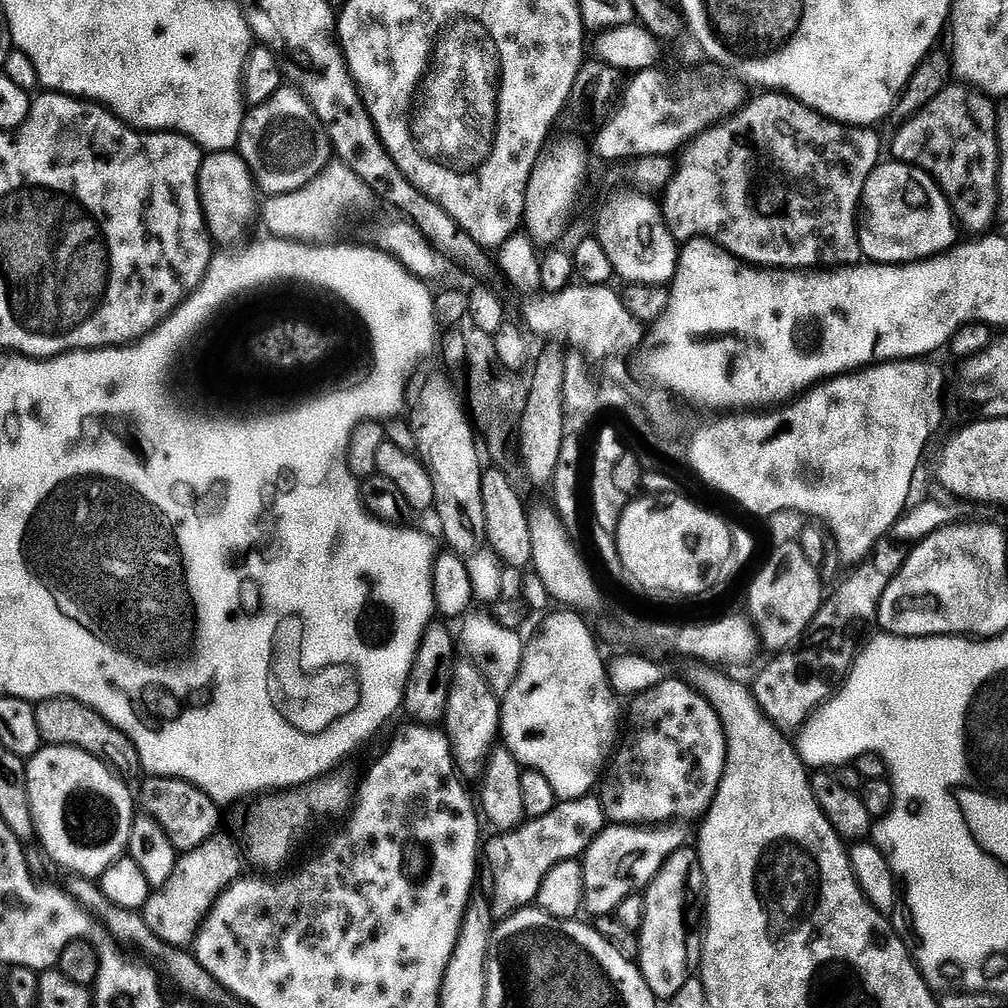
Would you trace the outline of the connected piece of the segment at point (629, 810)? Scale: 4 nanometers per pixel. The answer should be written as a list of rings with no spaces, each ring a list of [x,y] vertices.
[[[665,678],[631,701],[632,713],[629,716],[627,713],[626,731],[598,788],[604,815],[613,825],[668,826],[673,822],[686,822],[684,820],[699,821],[716,797],[728,757],[724,727],[710,702],[699,696],[691,684],[680,680]]]

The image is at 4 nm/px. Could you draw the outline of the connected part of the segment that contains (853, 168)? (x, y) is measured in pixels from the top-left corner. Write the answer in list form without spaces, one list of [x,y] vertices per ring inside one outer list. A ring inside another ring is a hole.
[[[768,90],[764,96],[756,96],[747,101],[740,111],[729,116],[727,120],[706,129],[695,137],[683,149],[682,155],[679,157],[680,168],[675,169],[674,175],[668,181],[663,189],[664,200],[663,207],[666,209],[666,215],[671,220],[676,220],[676,224],[680,224],[680,220],[684,220],[684,216],[688,216],[688,224],[696,224],[696,228],[688,228],[688,232],[692,232],[692,240],[700,239],[696,232],[707,232],[705,240],[713,240],[715,244],[725,248],[732,256],[737,256],[739,260],[753,266],[761,266],[764,268],[782,268],[785,270],[816,270],[821,266],[851,266],[861,263],[862,253],[860,251],[860,233],[858,231],[858,213],[862,208],[862,195],[864,193],[864,183],[868,180],[868,175],[875,170],[876,165],[881,163],[880,156],[880,138],[874,133],[871,127],[853,128],[850,124],[839,124],[837,120],[831,120],[828,116],[816,112],[810,106],[806,106],[800,100],[794,99],[779,90]],[[764,118],[776,118],[778,120],[778,146],[780,146],[780,166],[774,166],[774,178],[760,178],[762,188],[754,188],[752,182],[746,176],[746,152],[744,148],[740,148],[740,144],[748,138],[748,130],[758,130]]]

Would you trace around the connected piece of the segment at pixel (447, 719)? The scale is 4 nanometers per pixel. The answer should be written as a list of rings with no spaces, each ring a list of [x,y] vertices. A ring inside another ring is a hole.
[[[460,662],[455,665],[442,728],[452,747],[456,767],[461,773],[479,773],[492,749],[497,747],[500,736],[501,703],[501,697],[489,686],[484,673],[475,664]]]

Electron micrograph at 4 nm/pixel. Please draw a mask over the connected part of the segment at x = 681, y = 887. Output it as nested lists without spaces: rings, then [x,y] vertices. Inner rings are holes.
[[[685,846],[669,854],[669,858],[658,870],[644,898],[644,921],[638,929],[640,936],[640,960],[638,967],[646,978],[646,986],[661,1001],[672,999],[690,979],[688,972],[688,920],[696,916],[696,896],[692,887],[701,883],[698,871],[698,852],[695,847]]]

